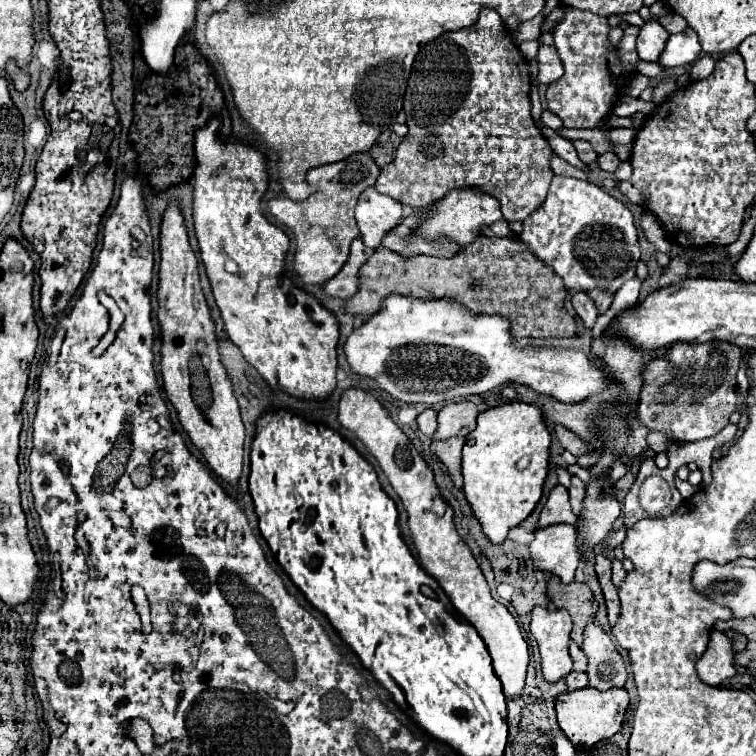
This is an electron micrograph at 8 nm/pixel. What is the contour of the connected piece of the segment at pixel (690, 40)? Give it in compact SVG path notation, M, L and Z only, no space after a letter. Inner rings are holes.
M688 27L686 31L668 37L658 65L666 67L666 69L670 69L670 67L682 67L682 65L688 65L688 63L696 61L698 55L700 55L700 51L702 49L700 49L698 37Z

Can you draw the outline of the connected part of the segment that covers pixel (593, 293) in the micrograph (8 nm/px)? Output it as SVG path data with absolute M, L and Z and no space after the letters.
M590 289L588 295L594 299L596 307L604 307L604 305L612 305L614 295L612 293L604 293L604 289Z

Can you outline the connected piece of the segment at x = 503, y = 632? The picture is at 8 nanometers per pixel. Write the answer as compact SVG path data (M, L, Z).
M348 387L340 397L338 419L342 427L350 429L356 437L362 439L368 451L378 459L394 491L400 495L408 511L408 525L420 555L420 565L438 579L438 583L442 585L444 593L450 597L454 607L466 617L466 621L472 627L476 627L478 635L488 647L494 673L502 683L504 695L508 699L518 695L524 689L526 667L528 667L528 645L520 633L518 623L508 613L508 609L490 595L490 589L478 567L478 561L474 559L470 547L462 541L462 537L454 527L454 511L446 509L446 515L442 517L438 517L432 511L432 497L438 493L432 469L420 457L416 447L404 435L404 431L392 421L392 417L380 405L380 401L368 391L360 387Z

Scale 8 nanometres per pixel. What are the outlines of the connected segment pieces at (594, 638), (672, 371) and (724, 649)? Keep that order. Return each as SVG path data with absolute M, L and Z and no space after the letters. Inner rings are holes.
M596 619L586 625L582 651L588 657L590 687L600 691L624 687L628 675L624 659L618 653L612 637L602 629L602 625Z
M710 341L700 345L684 345L676 343L668 349L660 359L650 361L644 371L644 385L640 391L638 403L638 419L652 431L664 431L674 441L700 441L716 435L728 425L730 415L736 411L736 371L742 357L742 349L738 345L728 345L728 341Z
M712 631L710 647L696 663L698 677L708 685L720 685L724 679L734 677L734 649L732 641L722 631Z

